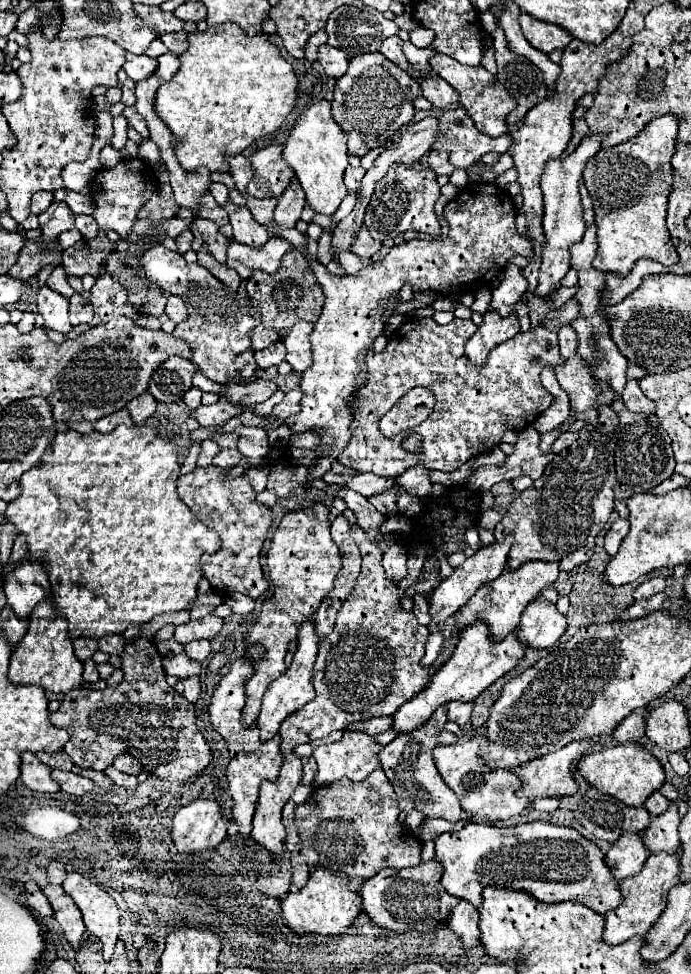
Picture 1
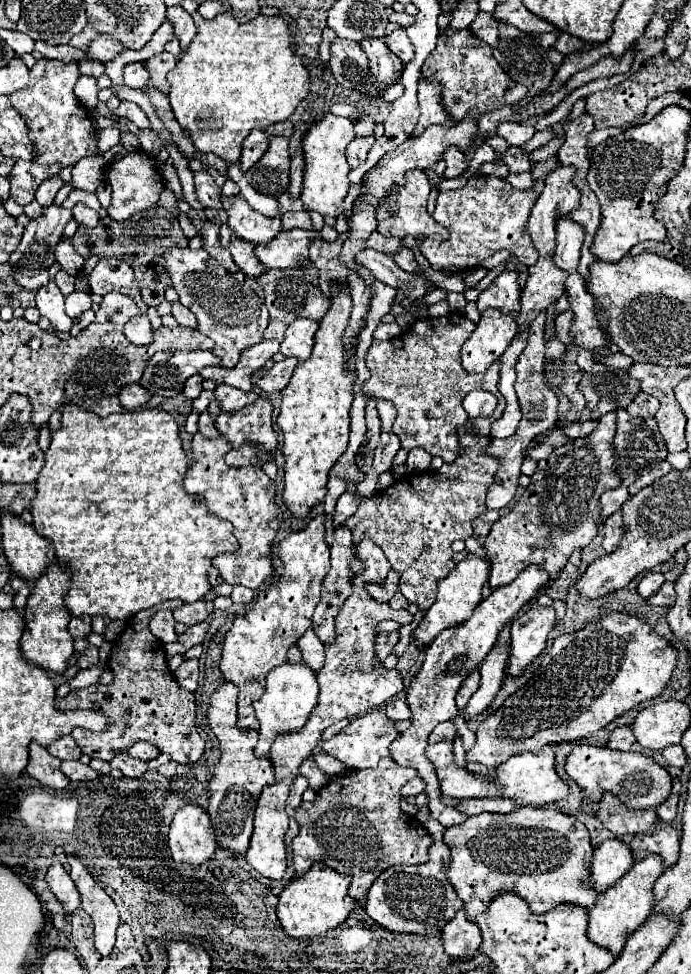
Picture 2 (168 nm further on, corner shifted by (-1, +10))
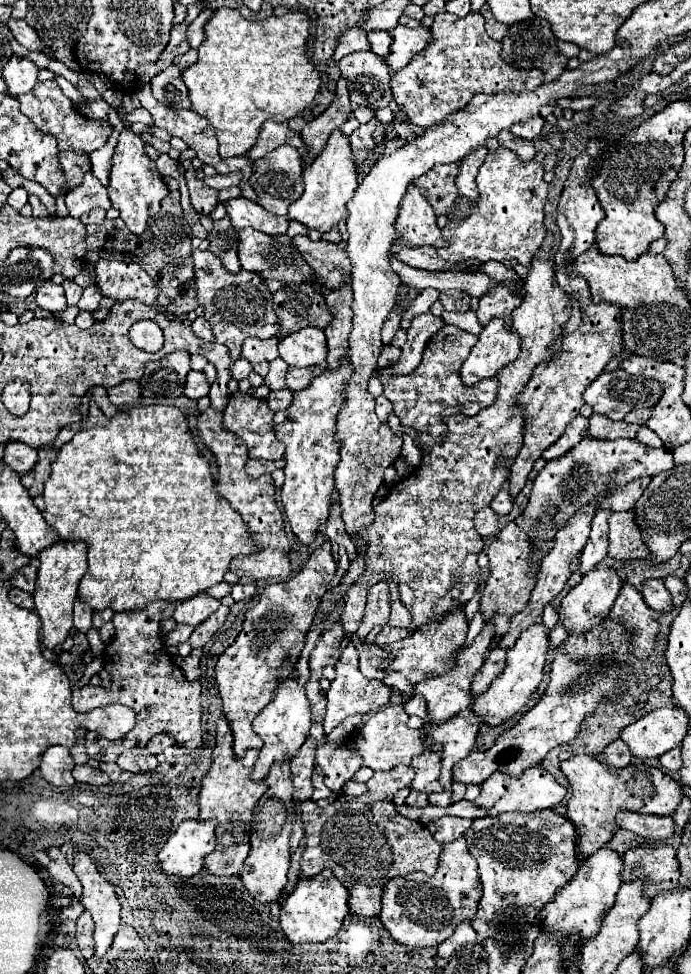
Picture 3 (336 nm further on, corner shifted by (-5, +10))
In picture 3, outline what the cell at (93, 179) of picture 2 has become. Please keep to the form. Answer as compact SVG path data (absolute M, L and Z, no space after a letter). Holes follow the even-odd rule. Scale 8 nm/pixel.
M87 171L83 183L75 189L71 189L65 195L65 203L69 209L69 215L79 219L83 213L89 213L95 207L103 207L103 209L111 209L111 201L107 197L107 189L99 183L99 179Z

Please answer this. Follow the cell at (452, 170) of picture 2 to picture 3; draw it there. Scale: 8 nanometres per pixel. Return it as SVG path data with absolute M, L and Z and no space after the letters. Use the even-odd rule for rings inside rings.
M477 147L473 149L473 153L469 153L461 165L459 165L459 175L457 175L457 187L461 191L461 195L465 195L469 201L479 199L479 191L477 191L477 171L481 167L481 163L485 161L487 155L487 147Z

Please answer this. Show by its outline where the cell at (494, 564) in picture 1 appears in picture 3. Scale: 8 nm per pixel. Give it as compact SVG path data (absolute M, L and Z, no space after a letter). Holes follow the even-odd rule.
M455 611L449 613L447 617L443 617L439 623L435 625L425 625L423 629L419 629L413 637L395 641L385 645L387 651L393 653L393 661L391 665L385 669L387 673L401 673L405 675L413 685L423 681L425 677L437 677L437 675L445 675L455 667L455 657L453 653L463 645L467 635L467 621L465 621L465 611Z

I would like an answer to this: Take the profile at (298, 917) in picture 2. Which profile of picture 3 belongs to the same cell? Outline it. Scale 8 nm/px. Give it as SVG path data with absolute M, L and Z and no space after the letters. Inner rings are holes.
M323 869L319 875L309 879L299 879L295 891L287 897L281 907L281 927L291 943L323 943L337 935L343 925L343 919L349 915L347 905L349 893L333 877L329 869Z

